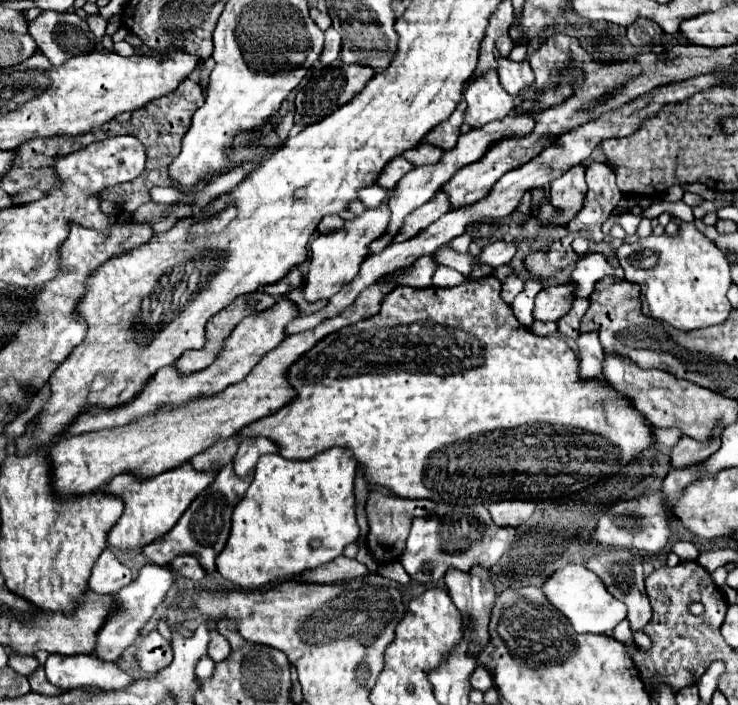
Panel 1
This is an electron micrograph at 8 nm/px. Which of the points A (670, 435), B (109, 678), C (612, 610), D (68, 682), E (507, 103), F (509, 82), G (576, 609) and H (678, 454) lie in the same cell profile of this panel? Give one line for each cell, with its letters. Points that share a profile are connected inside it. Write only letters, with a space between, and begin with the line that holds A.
A
B D
C G
E
F
H

